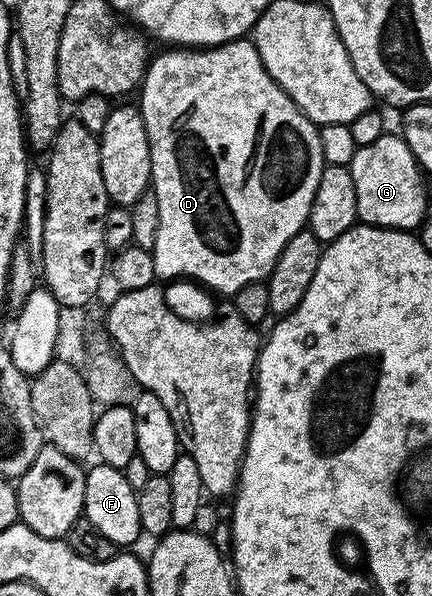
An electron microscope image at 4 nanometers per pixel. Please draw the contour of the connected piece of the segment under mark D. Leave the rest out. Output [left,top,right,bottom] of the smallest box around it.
[138,37,326,297]

